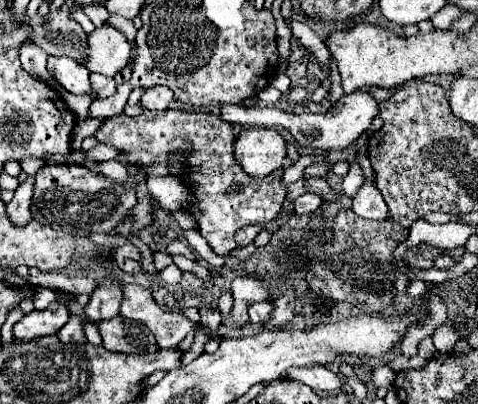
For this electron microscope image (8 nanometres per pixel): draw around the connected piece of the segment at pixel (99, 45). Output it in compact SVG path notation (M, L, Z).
M100 26L88 36L88 48L80 64L88 72L114 76L128 62L128 56L130 44L126 36L116 28Z

